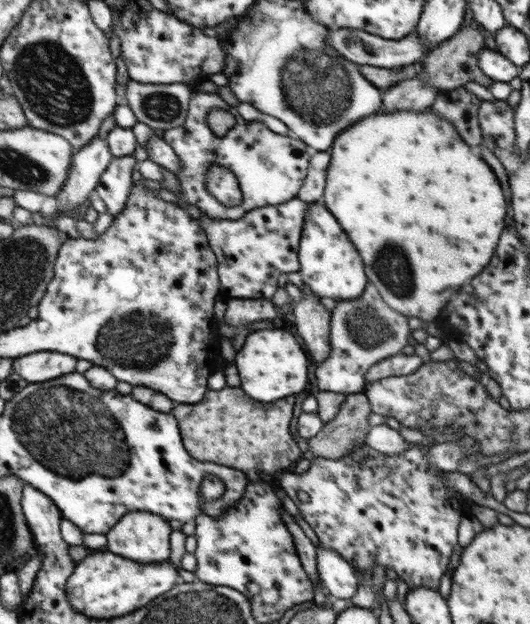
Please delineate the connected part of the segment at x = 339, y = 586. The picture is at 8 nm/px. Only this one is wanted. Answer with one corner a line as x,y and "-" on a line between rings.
319,544
316,548
316,568
321,583
336,598
350,599
358,589
358,576
354,567
337,551

